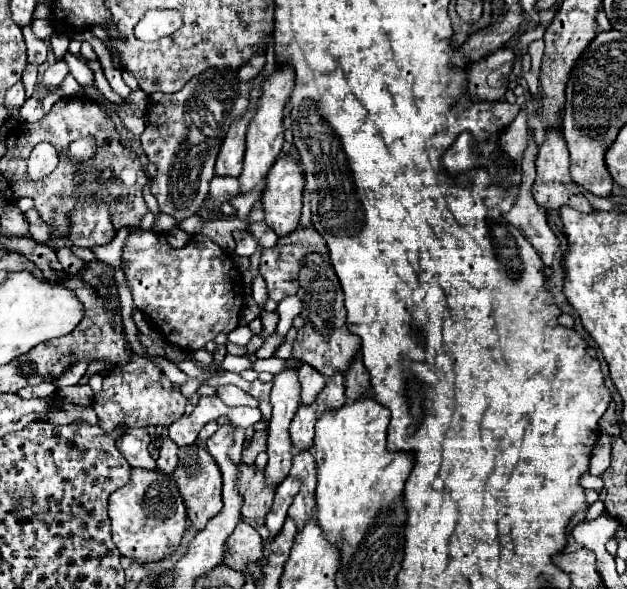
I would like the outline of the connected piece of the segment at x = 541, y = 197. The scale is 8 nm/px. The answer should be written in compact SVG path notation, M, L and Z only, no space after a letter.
M546 130L546 140L538 150L538 158L536 158L536 182L534 182L534 198L538 202L538 206L544 212L558 212L562 206L570 206L576 208L584 214L594 212L594 208L590 206L590 202L586 200L586 196L578 190L578 184L574 184L574 180L570 178L570 160L568 160L568 150L566 150L566 142L562 142L562 132L560 130Z

